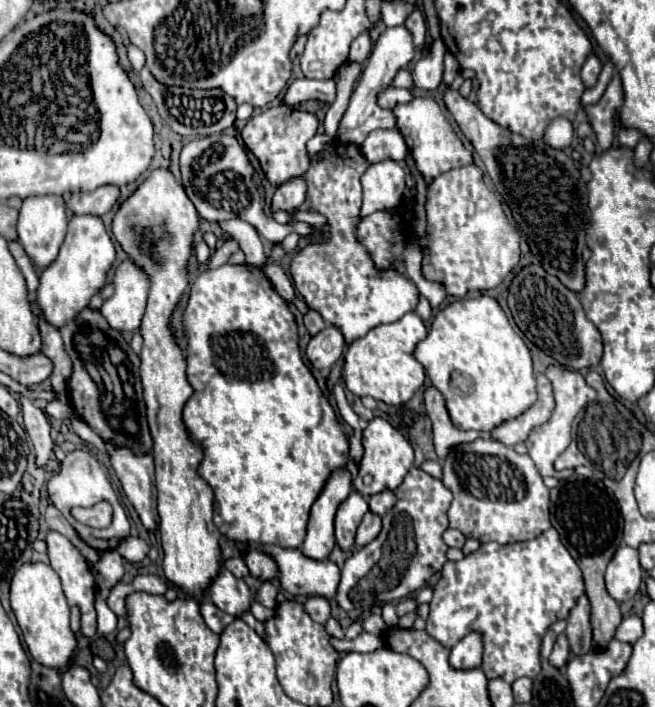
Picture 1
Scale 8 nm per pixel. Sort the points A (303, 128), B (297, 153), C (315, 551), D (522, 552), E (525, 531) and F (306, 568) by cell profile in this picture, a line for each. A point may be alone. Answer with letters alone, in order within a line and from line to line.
A B
C
D
E
F

